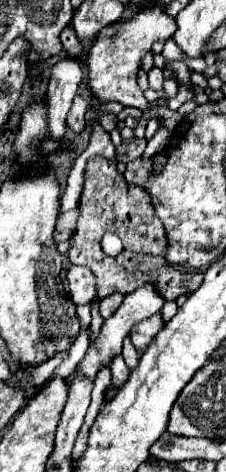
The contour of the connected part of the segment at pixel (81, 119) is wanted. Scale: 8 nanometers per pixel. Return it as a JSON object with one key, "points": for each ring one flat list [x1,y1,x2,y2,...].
{"points":[[77,95,67,115,67,127,73,129,75,133,81,133,85,129,85,113,87,113,87,101,85,97]]}

